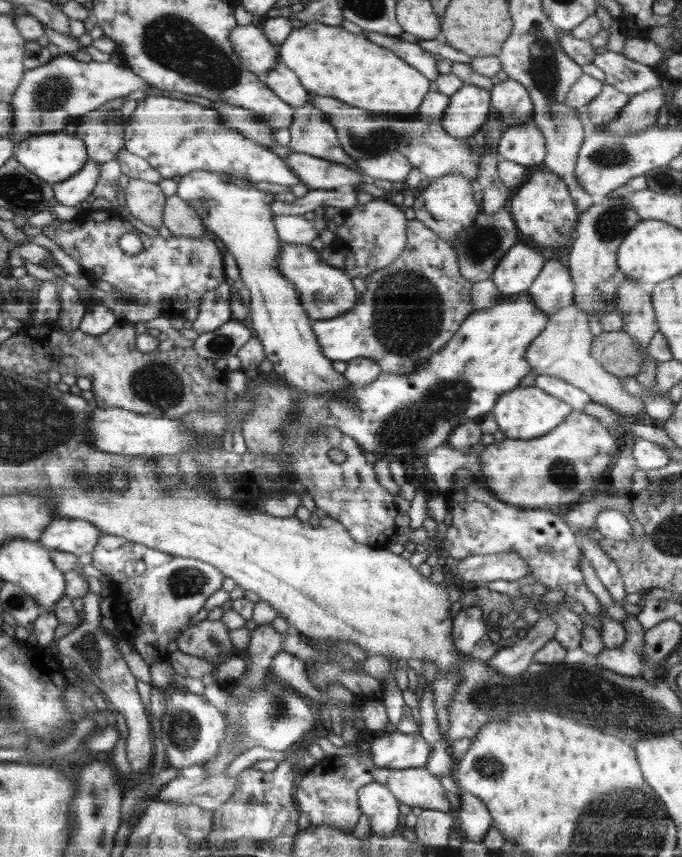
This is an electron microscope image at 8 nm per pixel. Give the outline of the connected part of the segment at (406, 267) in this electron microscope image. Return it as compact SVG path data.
M407 220L406 224L406 246L402 250L402 254L392 262L387 268L382 268L374 272L368 279L366 279L366 287L368 290L364 294L359 294L359 300L357 301L356 307L352 310L348 310L343 316L337 318L327 319L324 321L312 322L311 328L315 335L317 344L320 346L322 354L326 358L332 361L348 362L354 358L366 357L378 361L380 365L380 372L384 373L398 373L398 375L404 375L404 373L412 373L414 371L414 365L420 361L426 362L428 357L433 356L436 352L439 352L451 339L452 336L460 329L464 320L473 313L471 306L470 292L474 283L464 281L459 274L458 264L456 263L456 254L452 250L452 247L448 246L446 241L442 241L432 229L428 228L424 223L416 220Z

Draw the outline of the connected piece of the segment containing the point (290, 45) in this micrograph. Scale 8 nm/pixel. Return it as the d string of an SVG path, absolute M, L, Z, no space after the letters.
M305 23L293 29L278 48L278 60L298 76L308 92L336 98L373 114L416 114L424 96L432 90L432 82L426 76L391 50L342 26Z

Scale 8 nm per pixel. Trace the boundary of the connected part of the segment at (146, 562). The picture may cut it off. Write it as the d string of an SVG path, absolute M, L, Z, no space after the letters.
M102 535L92 554L92 565L110 578L119 588L118 600L128 605L131 619L127 627L134 648L151 666L164 661L170 652L168 644L189 626L191 617L198 614L206 600L224 582L224 574L212 564L161 552L116 535Z

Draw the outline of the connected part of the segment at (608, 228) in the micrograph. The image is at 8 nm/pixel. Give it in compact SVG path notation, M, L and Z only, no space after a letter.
M608 194L600 203L580 213L572 248L563 257L574 284L573 304L587 316L599 314L602 318L612 309L606 296L598 291L598 284L610 281L618 274L618 247L628 231L640 222L638 214L628 206L628 200L629 198L623 196L611 198Z

